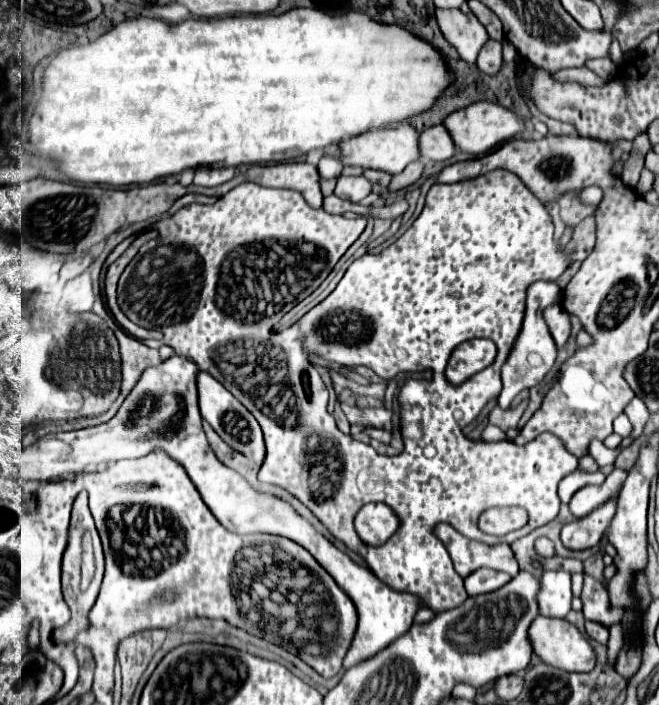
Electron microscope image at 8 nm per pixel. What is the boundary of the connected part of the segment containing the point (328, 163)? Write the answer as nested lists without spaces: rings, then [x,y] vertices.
[[[324,156],[324,158],[320,158],[320,162],[318,162],[318,172],[320,172],[322,178],[338,178],[340,172],[342,172],[342,164],[340,164],[338,158],[328,158],[328,156]]]

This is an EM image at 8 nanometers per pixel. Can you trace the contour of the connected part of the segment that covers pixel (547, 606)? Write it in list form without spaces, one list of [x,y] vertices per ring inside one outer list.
[[[542,572],[540,590],[536,594],[538,610],[542,616],[564,618],[570,612],[570,574],[568,572]]]

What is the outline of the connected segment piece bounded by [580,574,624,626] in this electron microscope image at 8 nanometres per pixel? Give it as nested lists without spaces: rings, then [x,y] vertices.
[[[588,574],[584,576],[584,592],[580,598],[584,604],[584,618],[586,620],[600,622],[604,626],[612,626],[612,624],[618,624],[624,616],[622,608],[614,608],[610,604],[606,586]]]

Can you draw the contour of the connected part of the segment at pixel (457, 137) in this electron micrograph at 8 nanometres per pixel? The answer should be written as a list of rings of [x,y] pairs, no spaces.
[[[474,102],[468,108],[452,112],[442,124],[448,128],[448,134],[454,140],[454,146],[460,152],[466,152],[472,156],[484,156],[496,144],[506,142],[510,138],[516,138],[524,130],[520,116],[516,116],[514,112],[510,112],[504,106],[494,104],[494,102]]]

